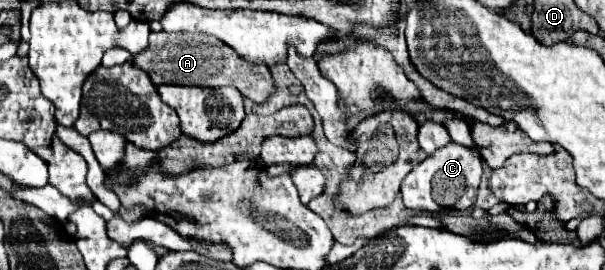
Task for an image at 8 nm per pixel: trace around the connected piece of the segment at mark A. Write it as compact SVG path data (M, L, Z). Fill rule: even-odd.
M150 33L146 53L132 57L132 65L142 69L150 81L158 85L196 85L196 87L222 87L234 85L244 97L264 101L274 91L274 81L264 63L250 63L242 59L226 43L210 35L182 35L182 33Z

